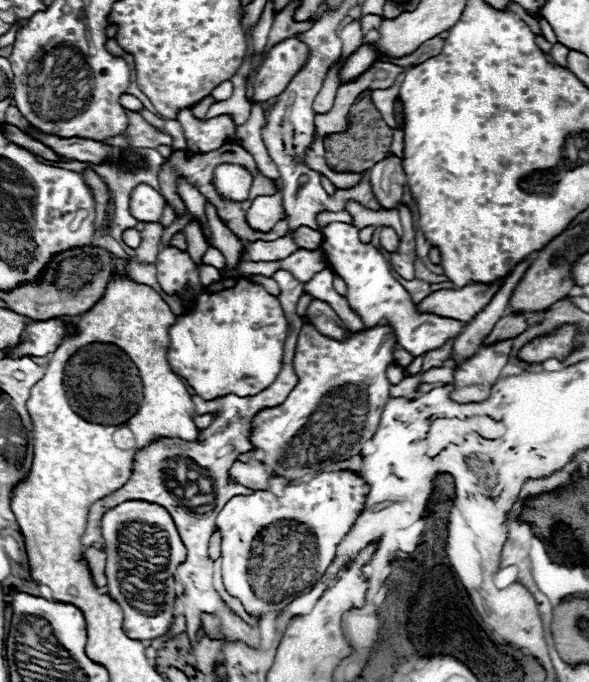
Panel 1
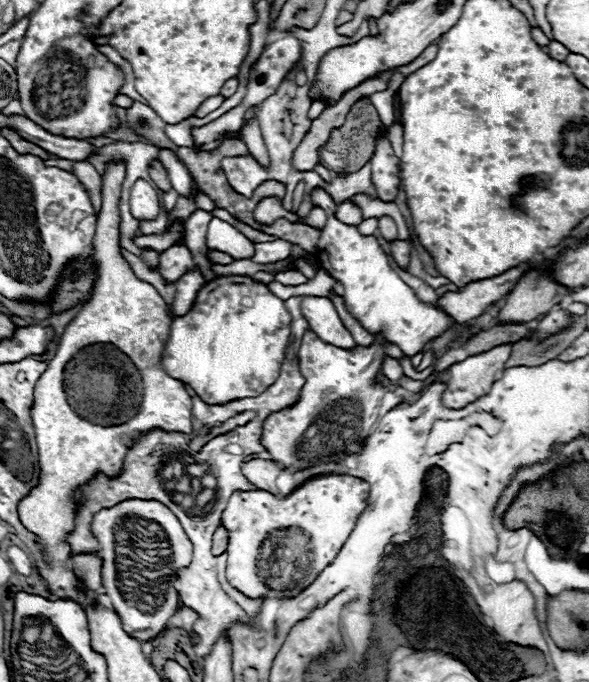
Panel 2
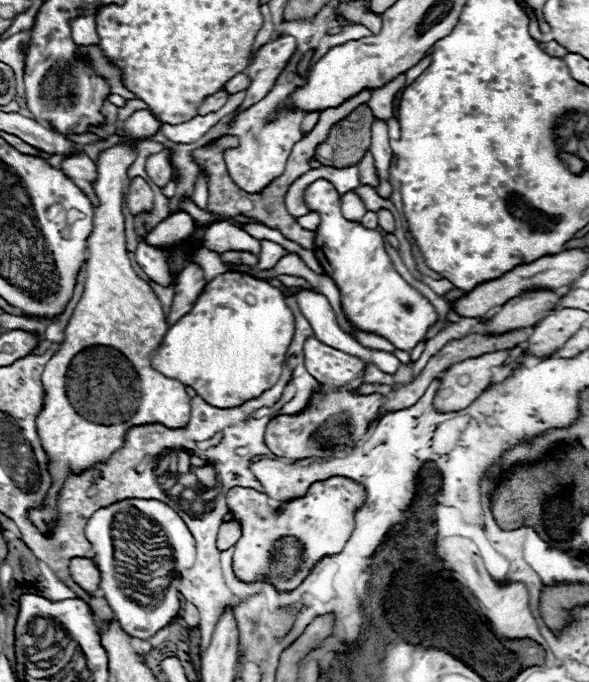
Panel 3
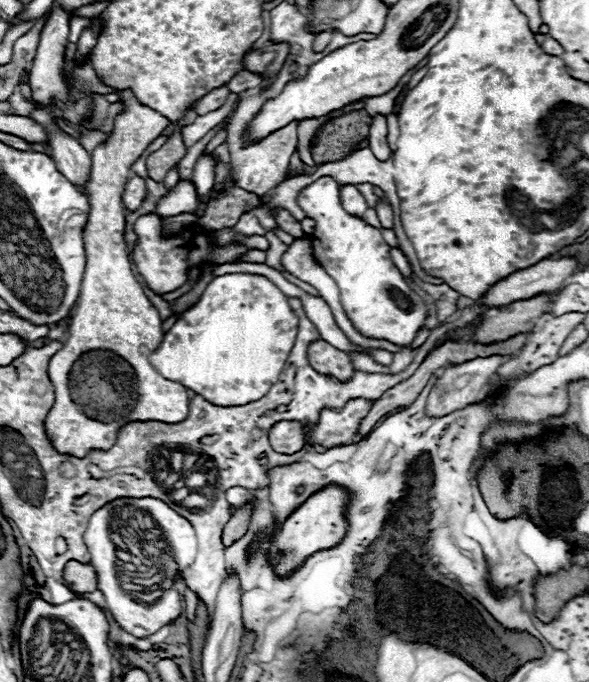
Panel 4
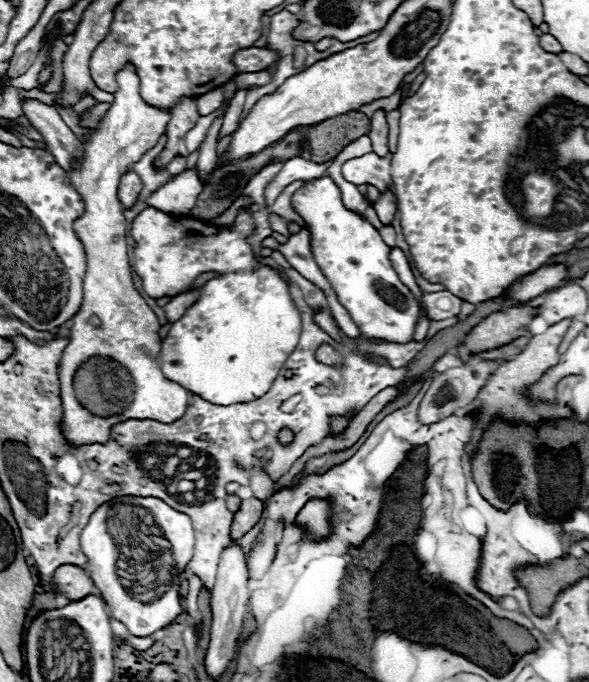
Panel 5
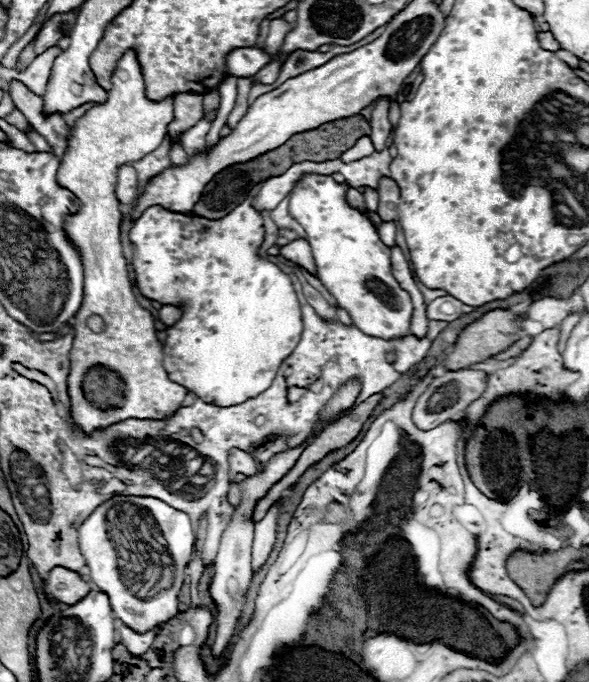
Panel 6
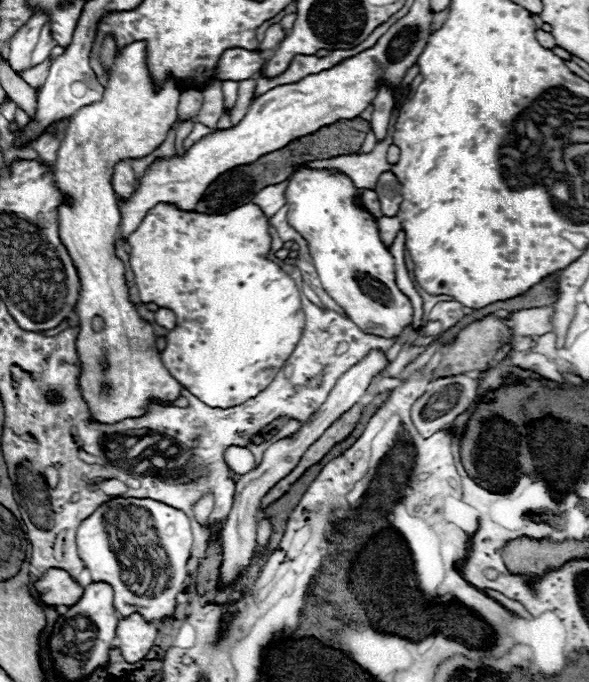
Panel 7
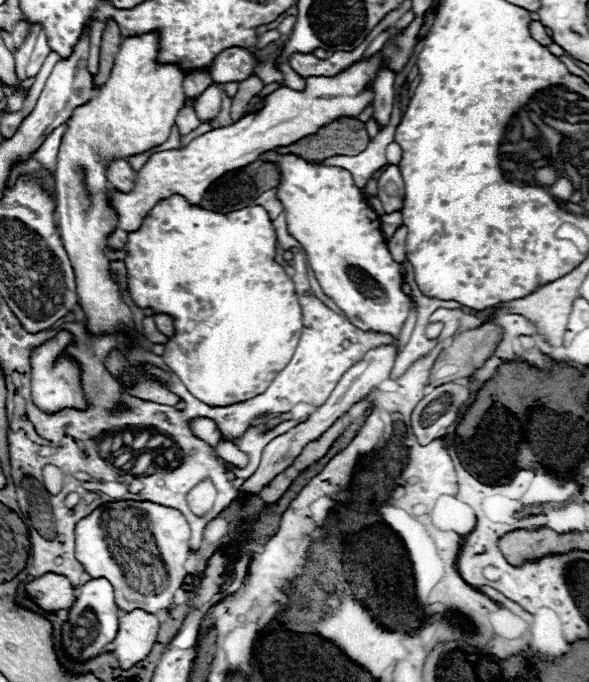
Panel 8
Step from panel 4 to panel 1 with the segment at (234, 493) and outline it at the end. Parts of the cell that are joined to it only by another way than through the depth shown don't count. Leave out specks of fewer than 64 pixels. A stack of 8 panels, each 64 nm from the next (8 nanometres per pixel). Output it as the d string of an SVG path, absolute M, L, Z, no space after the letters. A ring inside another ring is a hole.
M350 470L322 472L308 482L286 488L282 496L262 490L250 496L234 496L216 518L216 526L222 534L222 578L226 590L236 596L248 612L252 612L252 594L268 600L270 604L300 596L326 572L336 558L338 544L352 530L356 518L366 506L366 496L368 484Z

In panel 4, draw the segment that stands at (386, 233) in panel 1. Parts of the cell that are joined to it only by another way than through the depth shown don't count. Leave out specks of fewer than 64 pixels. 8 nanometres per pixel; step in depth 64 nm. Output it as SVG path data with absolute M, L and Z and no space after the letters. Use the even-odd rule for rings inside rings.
M378 202L378 206L376 206L376 212L378 212L378 218L380 218L382 226L384 226L384 228L392 228L394 212L392 212L392 206L390 206L390 202Z

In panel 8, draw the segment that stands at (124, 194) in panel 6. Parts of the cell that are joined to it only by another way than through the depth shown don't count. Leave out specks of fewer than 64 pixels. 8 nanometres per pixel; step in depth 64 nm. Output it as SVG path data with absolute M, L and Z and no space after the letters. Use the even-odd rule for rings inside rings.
M114 158L106 168L106 178L114 188L120 188L122 192L130 192L136 180L136 170L124 158Z

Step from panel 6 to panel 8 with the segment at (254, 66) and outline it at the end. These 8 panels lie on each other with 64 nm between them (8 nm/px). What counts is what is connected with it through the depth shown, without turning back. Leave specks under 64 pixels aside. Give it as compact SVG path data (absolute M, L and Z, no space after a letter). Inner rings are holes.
M228 48L220 52L208 66L214 82L240 82L254 72L256 58L244 48Z

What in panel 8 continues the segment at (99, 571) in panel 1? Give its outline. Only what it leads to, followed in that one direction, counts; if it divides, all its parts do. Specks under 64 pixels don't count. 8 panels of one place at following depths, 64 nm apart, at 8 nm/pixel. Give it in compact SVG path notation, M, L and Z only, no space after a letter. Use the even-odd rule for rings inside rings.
M44 574L24 586L24 596L44 612L58 612L74 604L76 590L66 576Z

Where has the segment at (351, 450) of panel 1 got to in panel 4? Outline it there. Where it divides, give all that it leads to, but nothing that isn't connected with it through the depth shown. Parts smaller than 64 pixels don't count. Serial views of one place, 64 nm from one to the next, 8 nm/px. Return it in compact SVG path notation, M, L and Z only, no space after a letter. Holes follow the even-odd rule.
M324 340L310 344L308 358L310 358L312 368L316 368L318 372L328 372L328 374L336 376L338 380L348 380L348 376L352 376L352 372L354 372L354 366L352 366L352 360L348 358L348 354L330 346ZM350 400L340 412L324 410L312 438L326 448L358 442L360 438L356 438L356 428L360 420L368 414L370 406L372 402L366 400ZM280 422L272 428L270 440L276 452L292 454L304 446L304 430L296 422Z

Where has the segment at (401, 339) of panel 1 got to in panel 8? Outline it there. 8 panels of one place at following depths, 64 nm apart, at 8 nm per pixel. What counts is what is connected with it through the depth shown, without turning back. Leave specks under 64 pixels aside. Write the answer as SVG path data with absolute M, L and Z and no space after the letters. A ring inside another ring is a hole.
M268 150L260 156L260 160L276 160L280 168L280 182L276 186L276 198L284 206L288 232L300 242L314 270L314 276L322 288L322 292L344 312L344 316L360 330L366 332L388 332L398 336L404 320L408 318L410 302L402 292L402 278L398 272L398 262L390 256L386 240L382 236L382 222L374 208L368 204L368 198L356 188L354 178L348 170L326 166L320 162L306 162L296 154L276 154Z

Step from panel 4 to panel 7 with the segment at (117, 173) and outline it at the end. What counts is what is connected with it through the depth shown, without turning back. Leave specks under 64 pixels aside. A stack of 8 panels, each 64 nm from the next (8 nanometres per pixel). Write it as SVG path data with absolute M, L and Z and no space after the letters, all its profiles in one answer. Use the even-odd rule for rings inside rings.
M146 42L126 44L116 56L114 72L108 78L102 98L82 106L70 118L54 162L54 182L62 194L72 198L72 206L62 204L58 208L60 238L82 284L76 306L80 318L76 342L81 362L79 385L92 417L104 424L140 416L146 404L152 402L150 398L176 400L182 388L164 368L160 352L154 348L156 338L152 326L138 316L130 302L124 264L114 256L122 214L118 210L118 196L110 184L114 164L126 158L146 156L166 140L178 116L180 94L182 88L174 78L168 78L158 92L154 90L146 66ZM94 316L100 316L104 322L100 332L94 332L92 328ZM103 360L107 362L107 368L103 368Z

